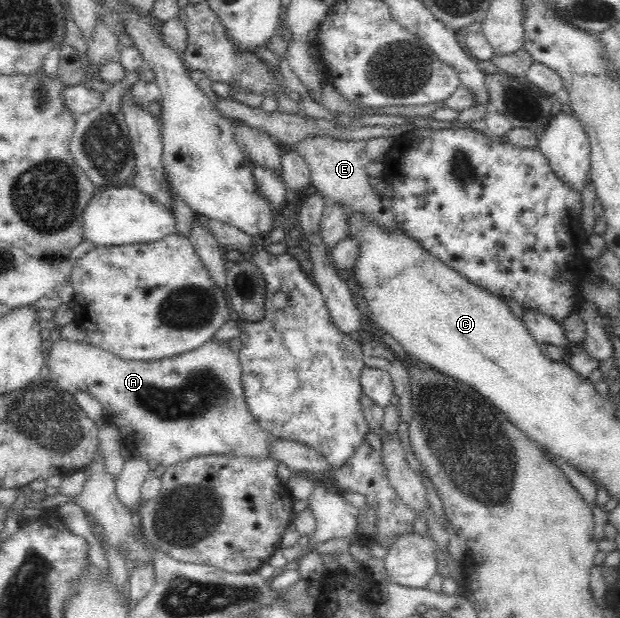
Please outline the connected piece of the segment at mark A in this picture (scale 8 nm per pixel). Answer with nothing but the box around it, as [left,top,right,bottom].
[47,337,273,510]

